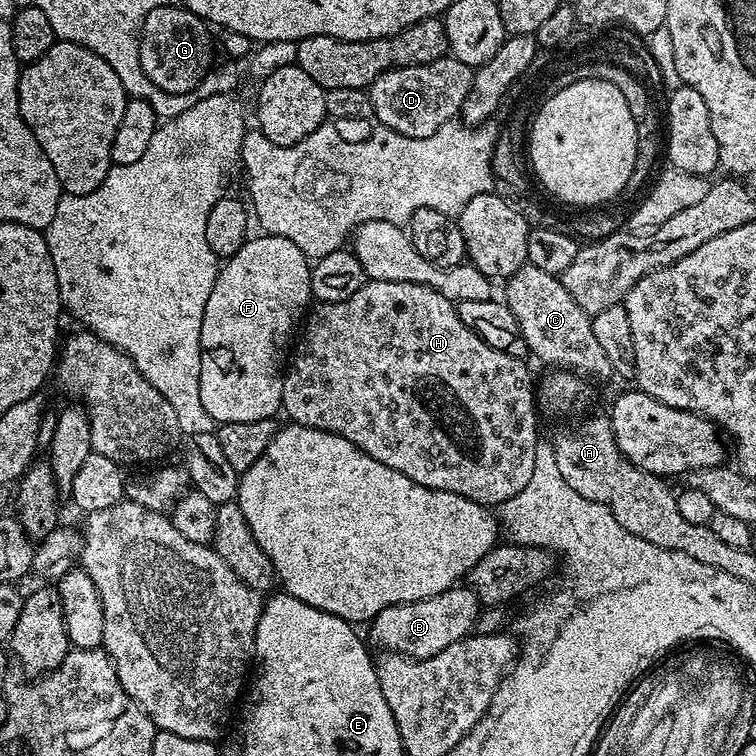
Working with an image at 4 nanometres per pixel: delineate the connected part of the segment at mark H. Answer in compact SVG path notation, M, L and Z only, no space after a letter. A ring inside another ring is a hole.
M368 280L357 292L351 294L344 301L330 301L317 303L311 309L306 323L303 325L304 337L297 339L294 351L290 356L284 374L282 386L282 412L294 424L321 428L327 432L338 434L346 438L346 442L354 442L370 458L382 462L382 466L390 466L390 470L398 470L398 474L406 474L410 482L418 482L418 486L426 486L430 490L446 490L450 494L458 494L462 498L470 498L474 502L485 506L499 506L504 504L526 482L530 482L530 474L534 474L534 458L538 454L536 448L536 408L534 399L534 380L528 373L525 361L511 351L503 352L490 346L462 318L458 318L456 304L433 288L427 288L414 282L382 282Z

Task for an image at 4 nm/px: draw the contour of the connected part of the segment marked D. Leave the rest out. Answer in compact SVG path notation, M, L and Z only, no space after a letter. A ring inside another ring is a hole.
M449 54L422 66L395 68L378 78L366 89L374 106L374 117L383 127L406 138L429 138L448 121L460 116L460 108L470 94L473 68Z

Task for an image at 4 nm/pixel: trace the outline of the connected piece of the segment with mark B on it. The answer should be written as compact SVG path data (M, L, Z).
M453 586L448 591L418 602L402 602L386 606L386 610L373 616L367 625L367 639L384 648L385 653L407 656L410 660L425 660L434 654L442 654L446 646L465 639L475 629L482 605L471 587Z

